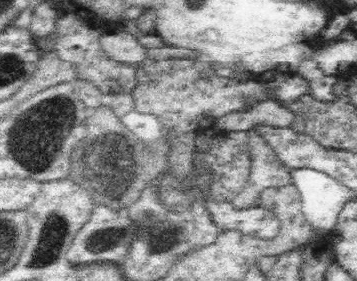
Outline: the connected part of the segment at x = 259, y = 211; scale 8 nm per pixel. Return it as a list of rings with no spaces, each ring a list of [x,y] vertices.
[[[229,198],[223,201],[207,199],[205,209],[219,233],[239,231],[260,240],[275,240],[280,233],[281,222],[274,212],[260,205],[238,210]]]

